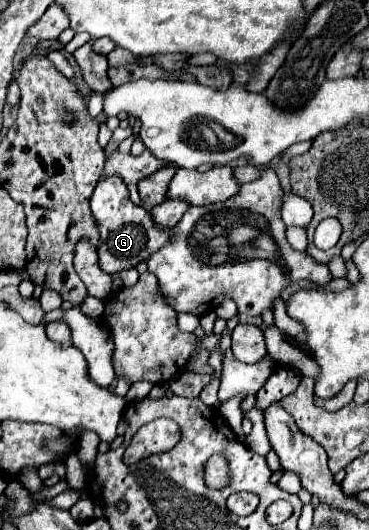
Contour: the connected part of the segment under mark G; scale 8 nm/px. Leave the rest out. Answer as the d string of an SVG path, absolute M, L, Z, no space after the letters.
M99 179L91 197L91 213L97 219L101 237L97 247L99 265L109 275L137 267L173 239L173 229L159 227L147 209L135 205L129 199L129 191L121 179Z

